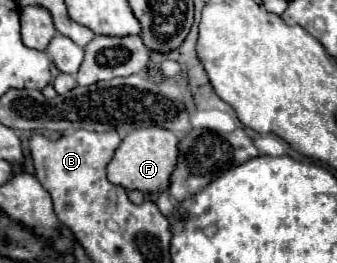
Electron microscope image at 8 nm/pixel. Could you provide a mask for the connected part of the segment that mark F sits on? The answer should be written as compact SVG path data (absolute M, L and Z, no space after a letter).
M136 129L122 139L122 145L116 149L112 161L108 163L108 181L124 187L126 191L142 191L142 193L160 193L166 191L172 183L172 171L178 161L178 143L180 137L170 133L168 129Z

